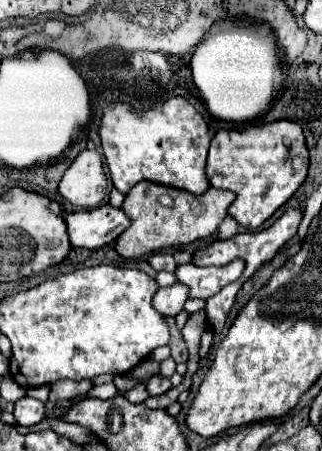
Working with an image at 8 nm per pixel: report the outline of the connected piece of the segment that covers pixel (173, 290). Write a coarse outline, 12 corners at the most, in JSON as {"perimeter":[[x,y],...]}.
{"perimeter":[[183,283],[159,289],[151,303],[163,317],[183,309],[189,289]]}

